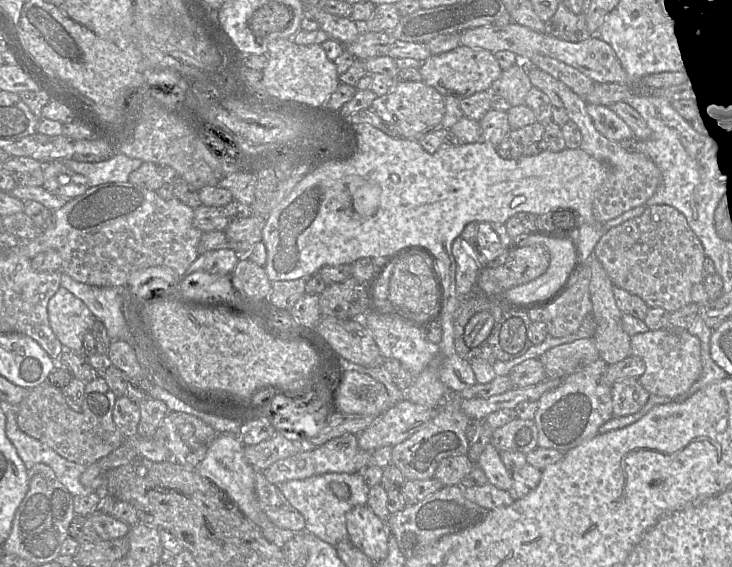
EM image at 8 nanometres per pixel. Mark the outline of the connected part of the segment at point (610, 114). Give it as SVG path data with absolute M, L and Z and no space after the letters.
M587 104L587 111L595 128L609 140L619 143L635 138L629 125L609 107Z

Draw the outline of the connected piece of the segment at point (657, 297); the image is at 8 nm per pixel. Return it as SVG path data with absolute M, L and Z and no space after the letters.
M652 205L642 215L627 220L607 231L594 248L594 254L607 272L614 286L641 297L649 307L659 307L668 312L677 311L692 303L693 285L705 279L704 247L689 226L685 216L669 205Z

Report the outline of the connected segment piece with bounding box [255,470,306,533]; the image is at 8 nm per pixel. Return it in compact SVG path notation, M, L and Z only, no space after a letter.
M255 470L255 493L269 520L282 530L305 531L305 519L285 498L278 486L270 483L263 470Z

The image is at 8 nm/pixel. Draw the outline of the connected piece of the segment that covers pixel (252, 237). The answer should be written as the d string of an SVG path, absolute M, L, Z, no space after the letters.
M250 216L231 221L225 229L230 249L244 255L256 243L262 241L265 218L262 216Z

